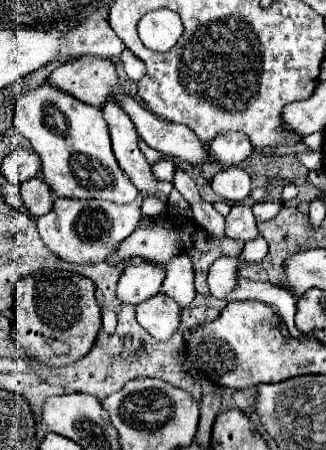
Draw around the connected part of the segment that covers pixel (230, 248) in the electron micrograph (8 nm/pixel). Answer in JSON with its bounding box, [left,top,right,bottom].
[140,213,240,295]

